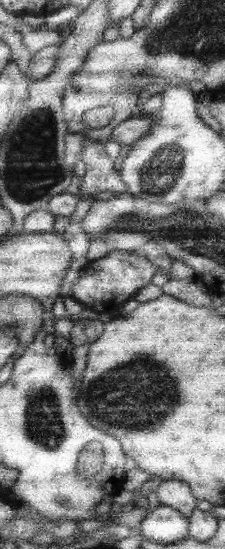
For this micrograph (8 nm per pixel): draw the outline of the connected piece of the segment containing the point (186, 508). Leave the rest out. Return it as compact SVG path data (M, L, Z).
M163 481L156 486L153 494L153 503L171 507L182 515L189 515L196 510L197 499L192 495L190 486L182 481Z

